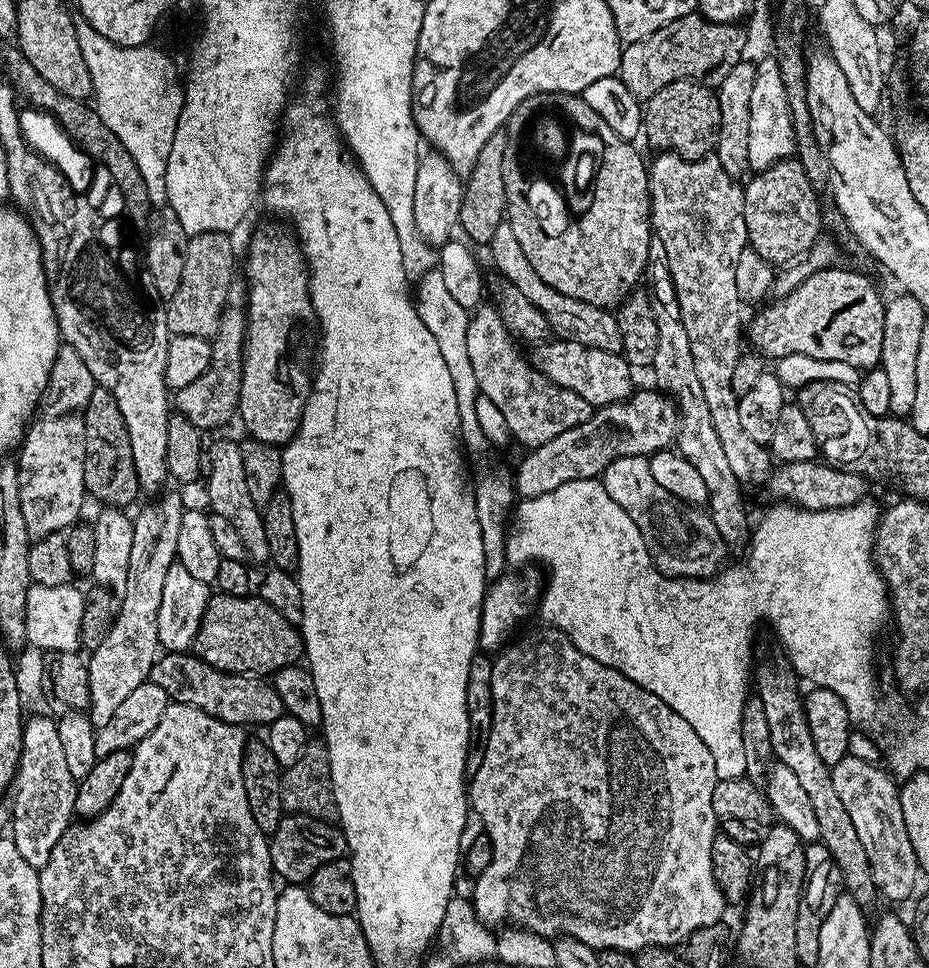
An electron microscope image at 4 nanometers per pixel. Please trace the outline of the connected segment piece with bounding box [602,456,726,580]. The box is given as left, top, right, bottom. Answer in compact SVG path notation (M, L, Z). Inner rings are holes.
M620 456L606 466L602 483L610 498L630 514L646 542L652 563L665 576L686 580L711 578L721 571L726 545L711 515L699 507L683 504L670 490L662 490L650 474L647 459L642 456Z

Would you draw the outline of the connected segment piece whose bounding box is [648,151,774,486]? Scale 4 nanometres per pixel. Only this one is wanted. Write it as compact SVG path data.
M661 151L656 161L651 161L648 170L648 197L652 200L652 230L655 239L664 250L664 260L668 269L671 287L676 289L678 306L680 307L680 321L682 326L686 326L686 338L690 338L690 354L694 354L694 370L698 373L698 383L702 386L702 394L706 398L706 407L710 409L710 423L714 425L714 431L718 434L718 442L722 442L722 450L726 450L726 459L730 462L730 470L739 478L741 485L756 484L767 481L774 468L774 457L767 447L754 438L746 435L746 430L742 426L742 421L738 415L738 402L740 398L736 396L736 388L732 379L736 376L736 367L740 364L740 340L742 344L742 320L740 324L740 311L742 305L738 298L737 287L734 282L735 267L738 265L738 258L742 250L749 247L748 231L746 230L746 218L744 217L744 190L735 179L728 176L726 170L719 164L719 158L714 154L709 154L702 160L684 160L674 152Z

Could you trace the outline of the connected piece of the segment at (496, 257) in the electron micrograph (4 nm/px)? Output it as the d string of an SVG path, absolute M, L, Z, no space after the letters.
M505 220L500 223L494 232L494 238L488 245L488 251L497 270L504 276L507 283L516 286L519 292L532 302L536 308L546 316L551 333L560 340L579 342L582 346L594 347L598 350L609 350L611 353L621 353L622 338L618 330L618 322L615 315L605 308L590 306L576 298L566 294L558 294L553 287L547 286L535 273L534 268L526 262L526 256L514 238L514 230L510 229Z

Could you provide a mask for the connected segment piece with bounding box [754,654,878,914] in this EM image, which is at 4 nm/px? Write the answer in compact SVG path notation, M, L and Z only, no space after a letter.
M777 654L769 660L764 660L754 668L754 692L762 702L762 710L766 710L766 726L770 726L770 746L772 755L779 763L790 766L790 771L798 778L798 786L806 790L810 797L810 806L818 817L820 830L819 843L825 844L838 862L838 870L842 874L842 882L847 895L858 902L858 906L866 914L871 913L871 908L878 901L874 874L870 870L870 858L866 858L866 849L858 839L858 830L854 830L854 822L843 804L842 798L838 798L838 790L834 790L834 778L832 769L822 762L814 746L814 737L810 734L810 722L806 722L806 710L804 709L805 693L800 692L801 677L797 676L792 665L783 655Z

